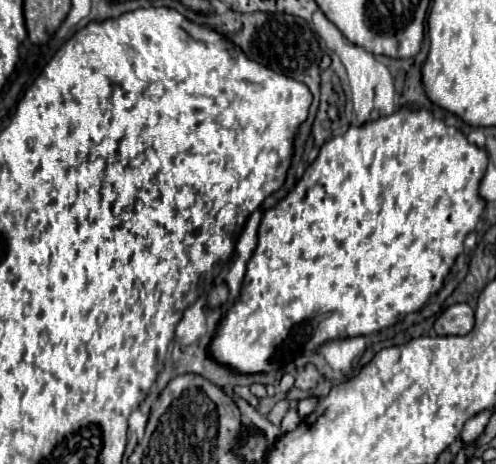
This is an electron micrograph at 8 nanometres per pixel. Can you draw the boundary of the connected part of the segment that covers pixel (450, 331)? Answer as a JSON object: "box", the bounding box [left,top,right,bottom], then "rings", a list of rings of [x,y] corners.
{"box":[434,303,474,335],"rings":[[[466,303],[448,307],[434,323],[438,335],[468,335],[474,327],[474,309]]]}

